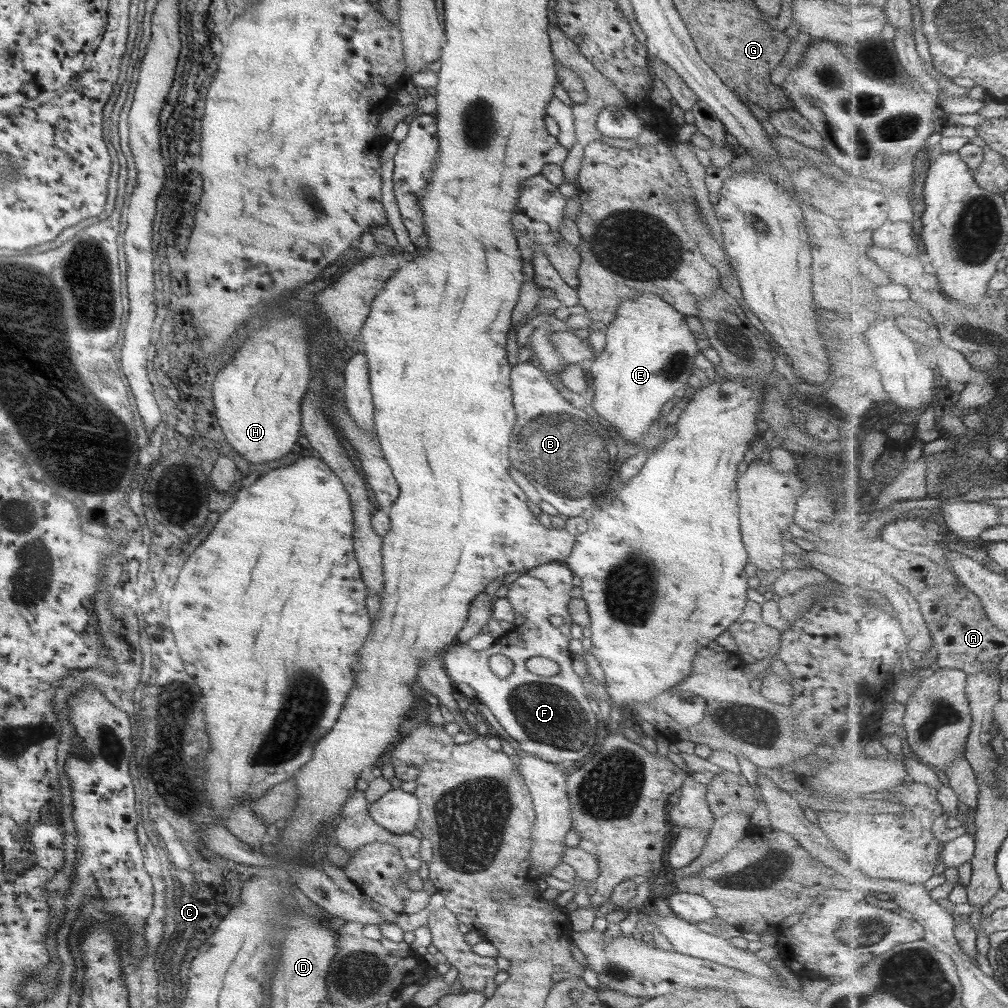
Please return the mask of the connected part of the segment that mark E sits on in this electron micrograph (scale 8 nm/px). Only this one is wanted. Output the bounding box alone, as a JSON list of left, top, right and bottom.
[585,295,699,446]

